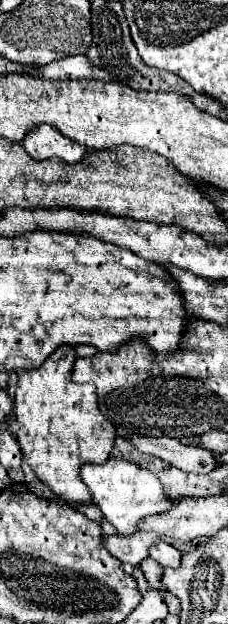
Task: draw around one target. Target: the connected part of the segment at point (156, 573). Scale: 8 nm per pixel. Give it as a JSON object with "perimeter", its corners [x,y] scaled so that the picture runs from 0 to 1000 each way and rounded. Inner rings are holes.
{"perimeter":[[[636,894],[610,907],[618,907],[618,913],[627,913],[645,933],[654,933],[671,942],[706,942],[715,910],[689,904],[680,897],[662,897],[662,894]]]}

